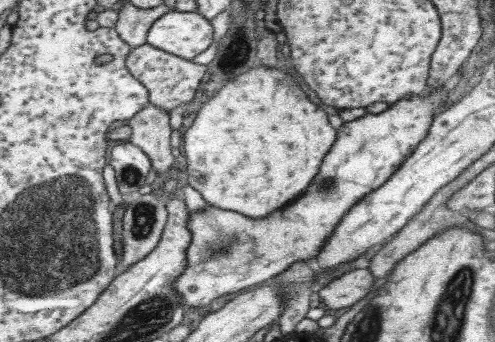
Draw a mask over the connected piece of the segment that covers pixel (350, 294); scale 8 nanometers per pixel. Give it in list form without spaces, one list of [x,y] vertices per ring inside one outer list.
[[[362,265],[341,274],[328,286],[319,289],[319,297],[326,309],[348,309],[362,300],[370,292],[375,282],[377,280],[373,278],[371,270],[366,265]]]

